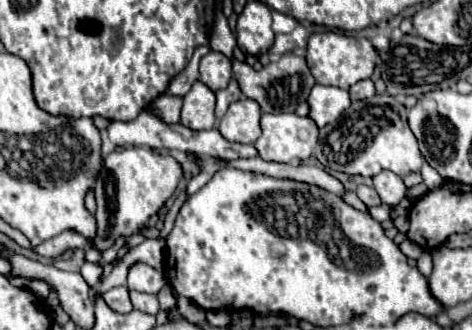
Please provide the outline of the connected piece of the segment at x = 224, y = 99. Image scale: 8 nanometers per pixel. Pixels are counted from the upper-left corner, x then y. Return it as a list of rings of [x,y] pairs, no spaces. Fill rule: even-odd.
[[[235,78],[229,82],[229,86],[227,86],[225,90],[217,90],[217,92],[215,92],[215,96],[217,96],[215,116],[221,118],[221,116],[225,114],[225,110],[227,110],[227,106],[233,104],[233,102],[237,102],[237,100],[241,98],[241,94],[243,94],[243,92],[239,90],[239,84],[235,82]]]

